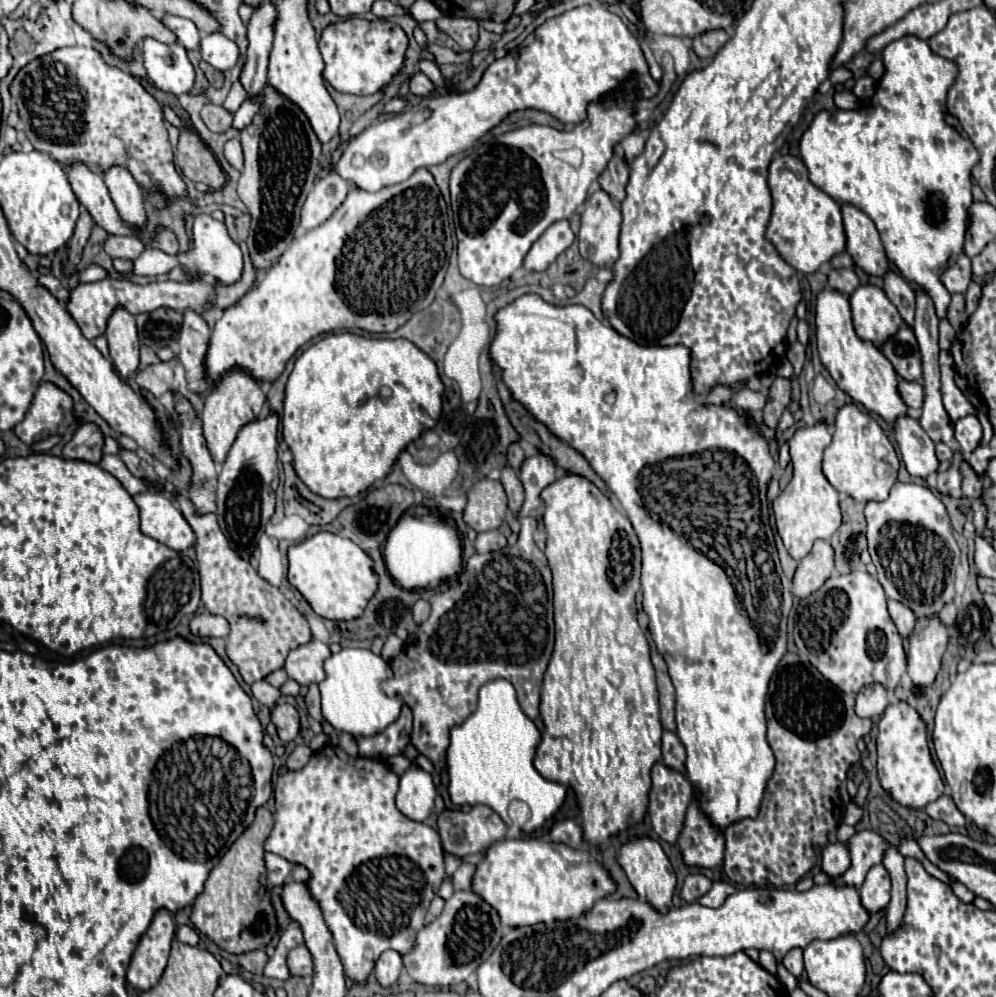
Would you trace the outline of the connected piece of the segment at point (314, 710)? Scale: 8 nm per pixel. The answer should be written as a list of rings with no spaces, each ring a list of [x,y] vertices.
[[[312,684],[310,686],[310,690],[308,690],[308,694],[306,694],[304,700],[306,700],[306,706],[308,706],[308,714],[322,724],[324,722],[324,716],[320,712],[320,691],[318,684]]]

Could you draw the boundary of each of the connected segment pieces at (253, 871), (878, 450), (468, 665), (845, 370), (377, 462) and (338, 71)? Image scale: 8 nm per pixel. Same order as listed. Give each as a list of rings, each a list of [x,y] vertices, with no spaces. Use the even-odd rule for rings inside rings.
[[[262,806],[256,810],[254,822],[242,832],[242,836],[230,846],[230,850],[222,856],[218,866],[210,872],[210,876],[204,884],[204,892],[194,900],[196,906],[192,906],[192,914],[190,914],[192,924],[202,934],[206,934],[216,946],[220,946],[222,950],[226,950],[230,954],[244,954],[244,952],[262,948],[272,940],[274,932],[278,930],[278,924],[274,922],[274,912],[272,912],[272,906],[270,906],[270,900],[266,894],[266,884],[264,884],[266,868],[264,868],[264,860],[262,860],[264,840],[270,834],[270,830],[272,830],[272,814]]]
[[[846,404],[836,414],[832,444],[824,450],[824,476],[838,492],[846,492],[858,502],[886,500],[896,482],[898,456],[892,442],[880,424],[856,404]]]
[[[534,538],[530,540],[530,548],[520,548],[518,544],[516,546],[506,546],[502,550],[496,550],[496,552],[488,552],[488,554],[474,554],[468,562],[466,562],[466,570],[460,574],[458,582],[454,588],[446,588],[446,584],[442,584],[436,594],[430,598],[430,606],[432,606],[432,612],[430,612],[430,618],[426,622],[422,622],[418,626],[418,642],[414,646],[408,646],[404,648],[392,662],[392,670],[394,670],[394,678],[392,680],[386,680],[382,684],[384,692],[388,696],[400,696],[402,702],[412,710],[414,714],[414,730],[412,730],[412,744],[416,746],[416,750],[420,754],[424,754],[426,758],[432,760],[432,764],[436,766],[436,774],[442,772],[442,768],[446,766],[444,764],[444,756],[446,756],[446,748],[448,748],[448,732],[450,728],[462,724],[470,712],[474,710],[476,706],[476,692],[480,688],[480,684],[488,682],[488,680],[496,680],[496,678],[504,678],[508,680],[514,688],[516,688],[516,694],[518,694],[518,702],[524,710],[524,714],[528,718],[536,718],[538,716],[538,702],[540,702],[540,684],[542,684],[542,676],[544,676],[544,670],[548,666],[548,660],[552,656],[552,648],[554,648],[554,608],[552,608],[552,572],[550,572],[550,566],[548,566],[548,560],[544,556],[542,550],[538,550],[538,546],[534,544]]]
[[[826,288],[816,298],[816,340],[818,340],[818,354],[824,368],[830,372],[834,382],[840,390],[844,390],[852,400],[864,404],[866,410],[880,414],[888,424],[892,424],[898,416],[906,414],[904,402],[896,392],[898,376],[886,356],[868,340],[858,338],[852,328],[850,316],[850,302],[848,296]]]
[[[328,334],[318,344],[304,350],[296,362],[286,384],[282,410],[282,436],[294,456],[294,470],[310,492],[322,498],[356,496],[370,488],[376,480],[388,476],[398,454],[416,440],[424,430],[434,428],[442,410],[442,392],[436,364],[424,356],[408,340],[380,340],[362,338],[356,334]],[[382,388],[392,388],[392,398],[370,400],[364,406],[358,402]]]
[[[346,18],[344,22],[330,24],[318,42],[320,54],[324,58],[324,78],[338,90],[356,96],[370,96],[382,92],[392,84],[406,60],[408,36],[406,32],[390,20],[366,20],[366,18]]]

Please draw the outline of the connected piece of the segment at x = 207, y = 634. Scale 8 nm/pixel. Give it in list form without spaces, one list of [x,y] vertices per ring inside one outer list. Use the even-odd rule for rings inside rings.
[[[196,614],[190,620],[190,632],[198,638],[226,638],[228,636],[228,622],[222,616]]]

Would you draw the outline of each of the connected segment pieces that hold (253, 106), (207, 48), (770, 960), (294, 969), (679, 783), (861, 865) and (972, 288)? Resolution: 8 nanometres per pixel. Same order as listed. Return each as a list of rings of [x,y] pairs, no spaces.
[[[258,94],[258,96],[250,96],[250,98],[236,110],[232,126],[234,126],[236,130],[246,128],[246,126],[252,122],[252,118],[258,114],[260,104],[262,104],[262,94]]]
[[[222,32],[204,34],[202,42],[200,42],[200,52],[202,52],[202,58],[220,72],[234,68],[238,62],[238,56],[240,56],[236,44],[232,40],[228,40]]]
[[[766,950],[760,951],[758,962],[764,969],[766,969],[771,974],[775,975],[777,973],[777,963],[775,957],[771,952],[768,952]]]
[[[304,944],[288,952],[288,970],[292,976],[312,976],[312,956]]]
[[[664,762],[654,764],[648,816],[654,832],[668,844],[676,844],[692,794],[692,784],[684,778],[684,774]]]
[[[862,830],[856,832],[850,840],[848,840],[848,850],[850,850],[850,868],[838,876],[834,880],[836,886],[854,886],[860,888],[868,870],[876,864],[880,864],[880,856],[884,852],[884,844],[888,844],[882,836],[878,836],[876,832],[870,830]]]
[[[970,282],[970,286],[968,286],[968,292],[966,292],[966,314],[970,316],[974,310],[976,310],[976,306],[978,306],[978,300],[980,300],[980,284],[976,284],[976,282]]]

